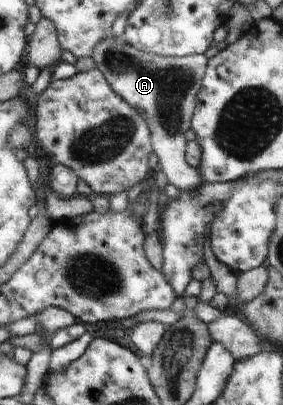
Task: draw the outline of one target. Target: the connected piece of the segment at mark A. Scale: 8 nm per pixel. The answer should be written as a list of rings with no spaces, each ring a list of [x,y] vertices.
[[[109,35],[101,41],[97,51],[93,53],[93,59],[113,91],[116,91],[121,99],[125,99],[125,103],[137,109],[137,113],[151,128],[153,151],[157,154],[159,163],[158,172],[165,174],[168,183],[180,192],[191,193],[199,189],[205,182],[204,176],[187,160],[189,141],[185,138],[185,133],[190,129],[193,114],[196,113],[196,97],[200,93],[205,70],[208,69],[207,56],[161,56],[139,51],[127,43],[123,35]]]

